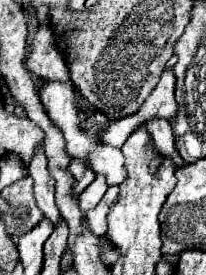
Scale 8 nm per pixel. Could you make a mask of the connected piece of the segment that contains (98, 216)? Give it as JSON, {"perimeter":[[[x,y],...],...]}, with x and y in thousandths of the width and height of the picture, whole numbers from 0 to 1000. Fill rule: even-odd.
{"perimeter":[[[529,680],[510,716],[490,724],[490,738],[461,760],[422,767],[422,789],[403,796],[403,825],[422,825],[461,855],[519,847],[519,811],[510,804],[519,804],[519,782],[529,782],[539,753],[558,745],[568,709],[578,709],[578,680]]]}

